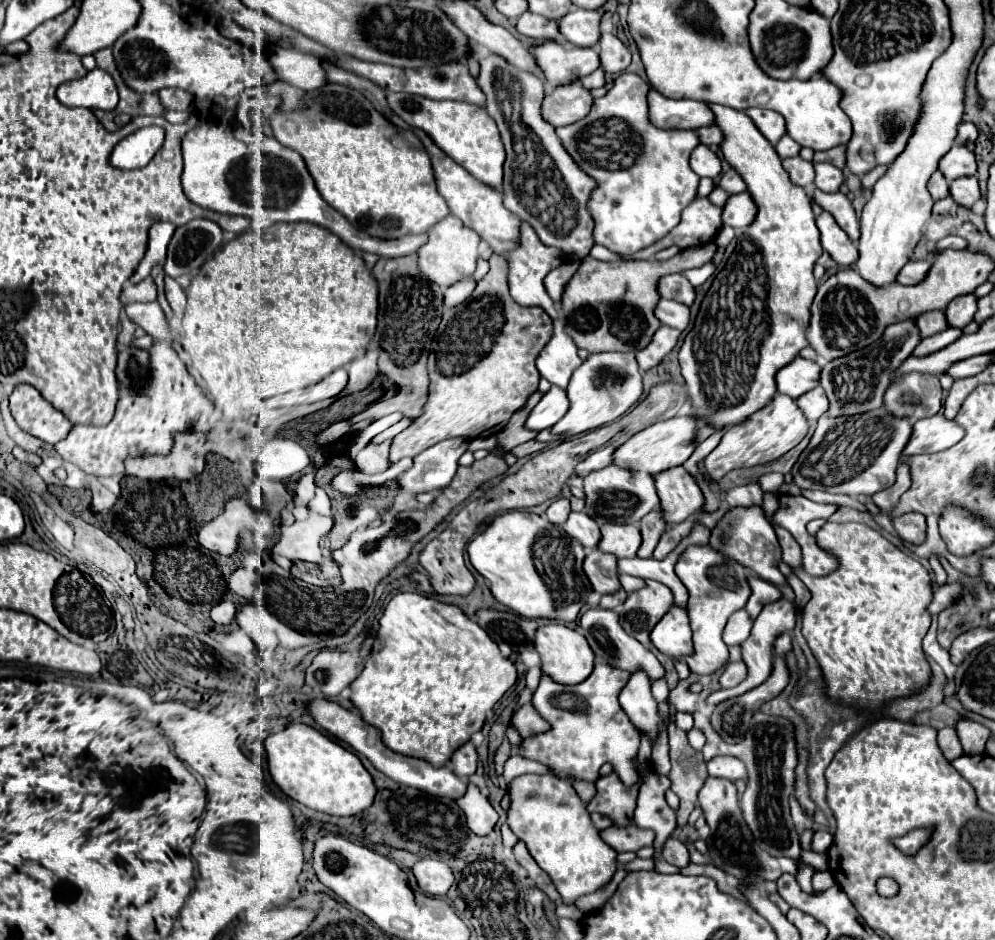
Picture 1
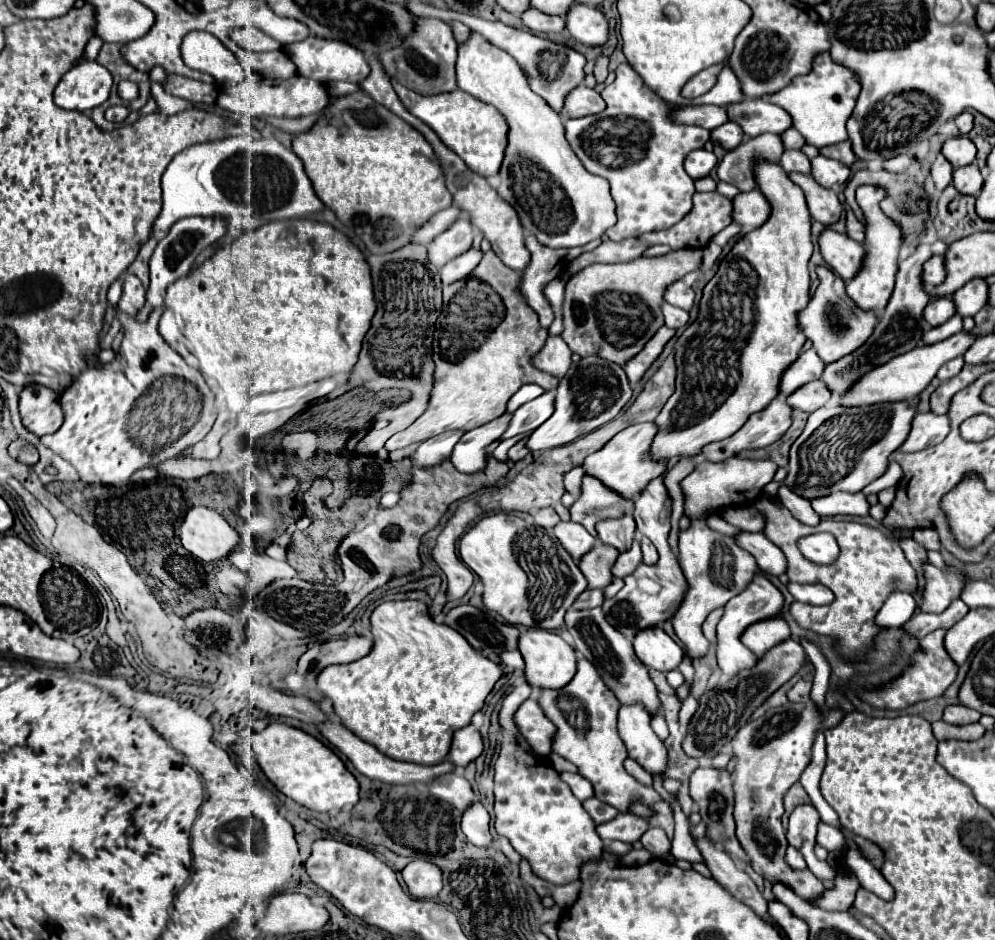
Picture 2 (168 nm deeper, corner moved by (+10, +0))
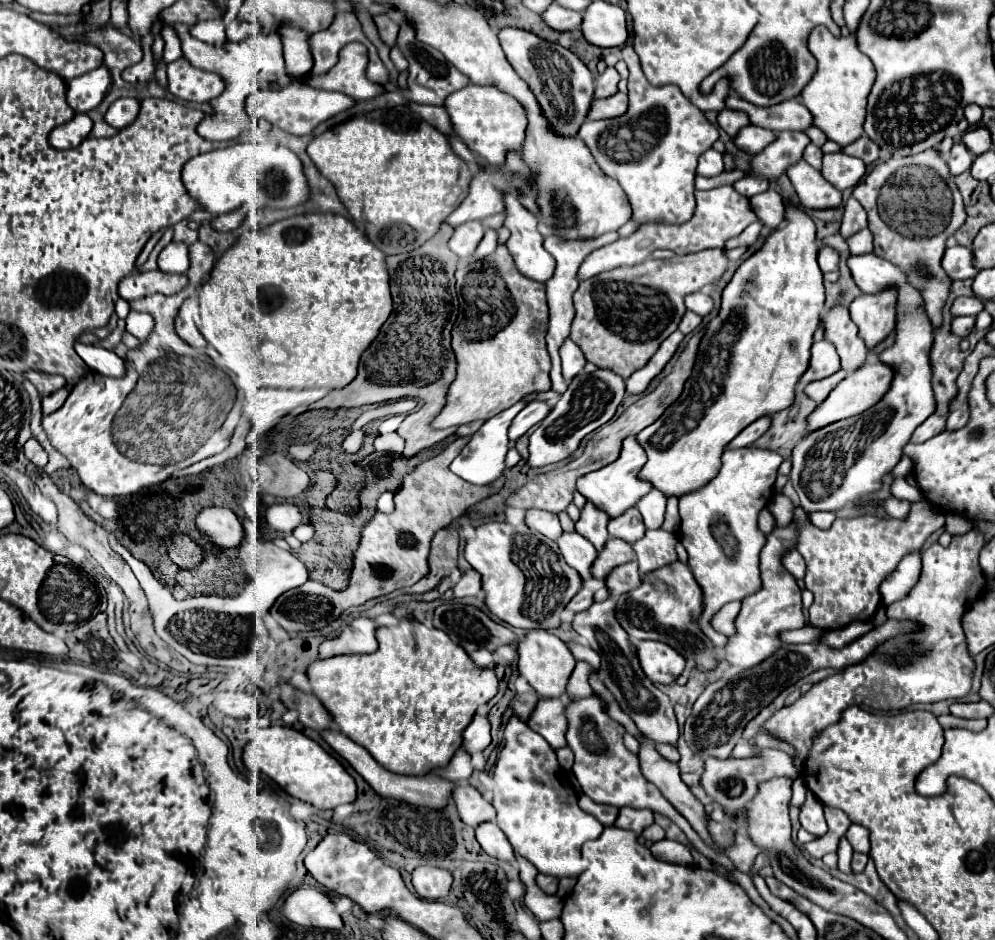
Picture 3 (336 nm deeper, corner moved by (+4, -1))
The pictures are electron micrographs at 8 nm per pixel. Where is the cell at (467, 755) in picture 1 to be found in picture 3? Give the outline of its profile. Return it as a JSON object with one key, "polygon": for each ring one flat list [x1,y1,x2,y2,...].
{"polygon":[[476,713,472,723,464,731,462,747,468,753,476,753,476,751,486,749,488,745,490,745,490,721,488,721,488,717,482,717]]}

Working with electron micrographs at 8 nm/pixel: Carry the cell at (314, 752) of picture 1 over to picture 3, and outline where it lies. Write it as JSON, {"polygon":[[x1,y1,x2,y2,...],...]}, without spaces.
{"polygon":[[272,725,266,729,258,729,250,735,242,759,250,771,268,775,288,795,302,799,316,809,334,809,336,805,352,803,356,799,356,783,340,765,340,761,326,753,316,741,290,727]]}

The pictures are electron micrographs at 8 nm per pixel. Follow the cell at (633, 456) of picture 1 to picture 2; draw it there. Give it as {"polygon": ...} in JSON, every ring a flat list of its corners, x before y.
{"polygon":[[644,422,644,424,634,424,622,432,618,432,610,442,606,442,598,452,586,456,584,460,584,470,586,474,600,478,602,482,608,482,606,486,614,486,614,490,618,490,620,494,628,494,626,498,634,498,636,494,640,494,646,484,664,474,668,468,666,458,662,460,654,460,650,446,654,436,658,434,658,426,654,422]]}

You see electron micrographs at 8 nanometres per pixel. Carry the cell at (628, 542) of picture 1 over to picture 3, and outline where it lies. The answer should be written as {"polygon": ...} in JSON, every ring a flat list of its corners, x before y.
{"polygon":[[630,507,620,517,610,519,608,531,610,531,612,537,620,537,620,539,624,539,628,543,634,543,634,541,638,541,644,535,646,527,644,527,640,511,636,507]]}

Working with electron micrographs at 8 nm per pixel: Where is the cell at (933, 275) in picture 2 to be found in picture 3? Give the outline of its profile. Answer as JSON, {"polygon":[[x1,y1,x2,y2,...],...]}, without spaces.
{"polygon":[[954,245,954,247,946,249,944,259,942,259,942,267,950,275,950,279,954,279,954,281,976,277,976,273,978,273,978,269,974,267,972,249,962,247,962,245]]}

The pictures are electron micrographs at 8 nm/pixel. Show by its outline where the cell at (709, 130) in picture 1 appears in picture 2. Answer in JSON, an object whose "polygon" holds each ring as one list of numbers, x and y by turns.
{"polygon":[[726,122,726,124,722,124,710,132,712,144,720,144,726,150,732,150,734,146,738,146,742,142,742,136,744,136,742,128,736,126,734,122]]}

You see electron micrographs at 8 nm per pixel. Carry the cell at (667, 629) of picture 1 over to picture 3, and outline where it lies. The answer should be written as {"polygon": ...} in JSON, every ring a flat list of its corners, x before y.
{"polygon":[[640,641,636,643,636,653,638,653,644,675,652,679,654,685,674,683,686,667,684,657,680,657,678,651,672,651,672,647,668,647,666,643]]}

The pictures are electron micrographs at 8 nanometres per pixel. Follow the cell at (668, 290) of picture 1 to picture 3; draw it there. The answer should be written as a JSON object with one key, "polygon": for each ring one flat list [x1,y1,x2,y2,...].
{"polygon":[[698,291,698,293,688,295,686,307,688,307,690,311,694,311,694,313,706,317,706,315,714,309,714,301,712,301,712,297,710,297,706,291]]}

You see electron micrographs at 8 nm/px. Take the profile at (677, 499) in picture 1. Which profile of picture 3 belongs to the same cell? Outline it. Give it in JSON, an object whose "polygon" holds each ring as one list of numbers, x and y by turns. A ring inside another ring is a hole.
{"polygon":[[676,561,660,571,652,571,642,577,642,585,636,591,624,593,616,603,616,619,632,639,652,639,662,641,676,649,686,661,690,661,698,671,712,671,718,665,714,643,700,631,698,619,702,615,702,589,696,583,688,565],[662,581,666,591,654,587]]}

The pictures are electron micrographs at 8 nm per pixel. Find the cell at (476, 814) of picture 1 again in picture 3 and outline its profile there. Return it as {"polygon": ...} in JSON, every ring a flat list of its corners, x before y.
{"polygon":[[482,823,480,827,476,827,476,839,490,857,510,861,510,863,516,859,510,841,506,839,506,835,496,823]]}

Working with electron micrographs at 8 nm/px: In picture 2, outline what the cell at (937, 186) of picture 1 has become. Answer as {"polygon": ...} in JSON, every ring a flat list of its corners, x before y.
{"polygon":[[938,154,938,158,934,160,934,164,932,164,932,168,930,168,932,180,934,180,934,184,936,184,938,190,944,190,944,188,952,182,952,172,954,172,954,168,946,162,946,158,942,158,942,156]]}

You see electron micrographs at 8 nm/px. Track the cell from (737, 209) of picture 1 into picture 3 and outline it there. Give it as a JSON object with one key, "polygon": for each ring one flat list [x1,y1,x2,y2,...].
{"polygon":[[768,189,760,195,754,195,750,199,752,209,756,211,758,219,768,227,768,229,776,229,782,221,784,221,784,213,786,213,786,205,784,199,780,197,778,191]]}

